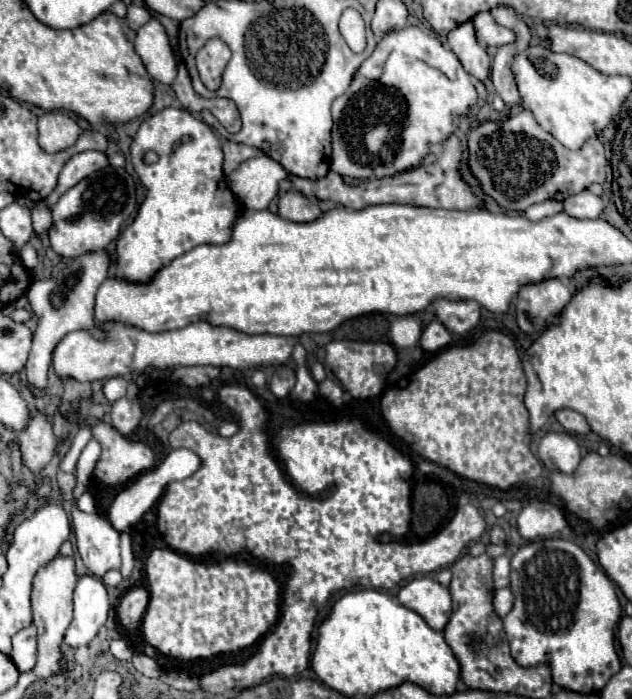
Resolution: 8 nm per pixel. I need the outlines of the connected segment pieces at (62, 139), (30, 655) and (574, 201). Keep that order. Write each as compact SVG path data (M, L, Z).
M47 111L39 117L39 145L47 153L57 153L71 147L81 129L77 121L63 111Z
M33 625L21 629L19 633L13 635L11 659L19 671L29 671L35 665L35 651L37 651L35 637L37 637L37 631L33 629Z
M581 191L573 197L567 197L563 201L565 205L565 213L577 219L597 219L603 211L603 201L601 197L589 193L589 191Z

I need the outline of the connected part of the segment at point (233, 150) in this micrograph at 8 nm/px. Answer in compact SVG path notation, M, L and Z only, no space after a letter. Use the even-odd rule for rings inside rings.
M223 141L223 153L225 153L225 161L223 161L225 175L233 173L239 167L241 161L261 155L259 149L253 149L249 145L241 145L241 143L235 143L235 141Z

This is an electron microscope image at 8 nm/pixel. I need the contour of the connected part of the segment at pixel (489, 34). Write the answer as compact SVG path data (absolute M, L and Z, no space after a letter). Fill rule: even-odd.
M477 13L473 17L477 37L487 45L505 45L513 41L513 33L507 33L507 27L501 27L493 21L489 13Z

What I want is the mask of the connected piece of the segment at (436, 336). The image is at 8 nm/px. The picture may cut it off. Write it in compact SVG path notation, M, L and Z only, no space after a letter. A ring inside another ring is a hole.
M433 319L421 333L421 347L429 353L437 353L449 343L451 343L451 333L437 319Z

